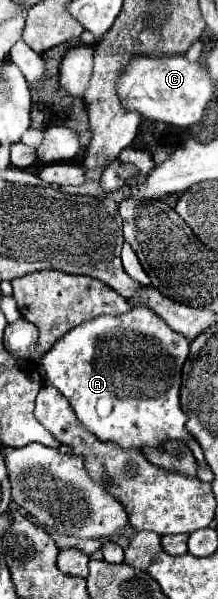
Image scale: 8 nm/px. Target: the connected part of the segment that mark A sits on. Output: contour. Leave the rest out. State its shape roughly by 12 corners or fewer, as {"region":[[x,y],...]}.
{"region":[[151,309],[103,315],[39,361],[121,449],[189,441],[189,341]]}

